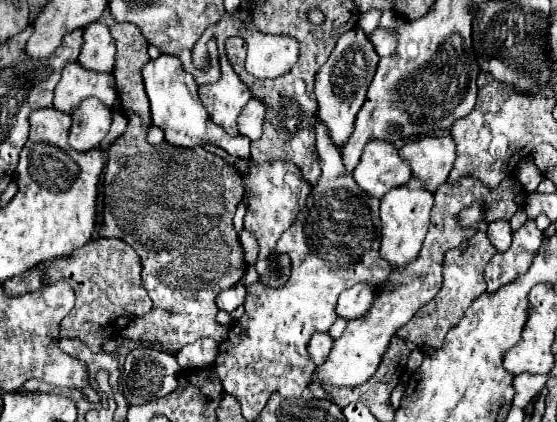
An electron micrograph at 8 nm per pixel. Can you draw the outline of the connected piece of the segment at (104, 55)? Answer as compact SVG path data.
M94 22L84 28L84 46L78 62L94 72L114 72L116 44L108 26Z

